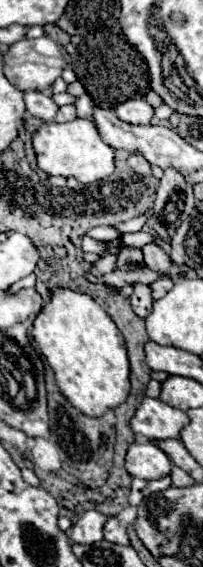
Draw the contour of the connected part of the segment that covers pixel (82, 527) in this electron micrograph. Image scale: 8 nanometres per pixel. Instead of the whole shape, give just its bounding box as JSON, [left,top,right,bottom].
[70,510,106,544]

